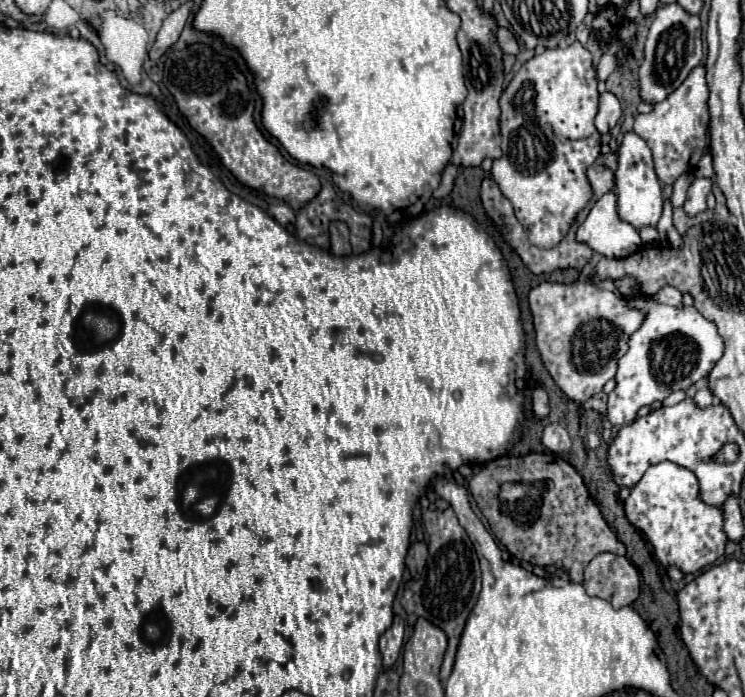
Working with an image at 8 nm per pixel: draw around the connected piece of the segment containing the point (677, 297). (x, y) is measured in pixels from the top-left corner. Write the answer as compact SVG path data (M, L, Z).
M663 287L663 289L659 289L651 299L655 299L657 303L663 303L663 305L673 305L677 309L683 307L683 295L675 287Z

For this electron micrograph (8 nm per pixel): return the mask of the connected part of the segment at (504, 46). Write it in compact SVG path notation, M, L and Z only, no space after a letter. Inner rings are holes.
M497 29L497 43L501 47L503 53L511 53L511 55L517 55L519 51L519 45L517 45L517 39L513 37L511 31L507 29Z

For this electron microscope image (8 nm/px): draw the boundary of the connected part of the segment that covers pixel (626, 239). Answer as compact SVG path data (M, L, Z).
M605 193L593 205L577 229L577 241L611 259L629 257L643 247L637 229L619 219L615 193Z

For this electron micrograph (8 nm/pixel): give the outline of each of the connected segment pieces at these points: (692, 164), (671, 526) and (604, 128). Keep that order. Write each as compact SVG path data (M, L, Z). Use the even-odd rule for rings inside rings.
M699 65L693 69L693 75L689 75L689 79L685 79L685 83L677 87L677 91L673 91L673 95L669 95L661 103L655 103L651 113L637 115L633 131L649 145L659 181L665 185L673 185L679 175L691 173L701 161L707 147L707 127L707 81L705 67Z
M661 461L649 467L641 481L631 487L625 501L625 513L629 523L647 537L651 547L655 547L655 557L663 567L677 565L685 573L699 573L725 555L727 535L723 531L723 509L701 499L699 479L681 465Z
M603 93L599 97L599 113L595 117L595 127L601 135L607 135L621 119L621 107L613 93Z

